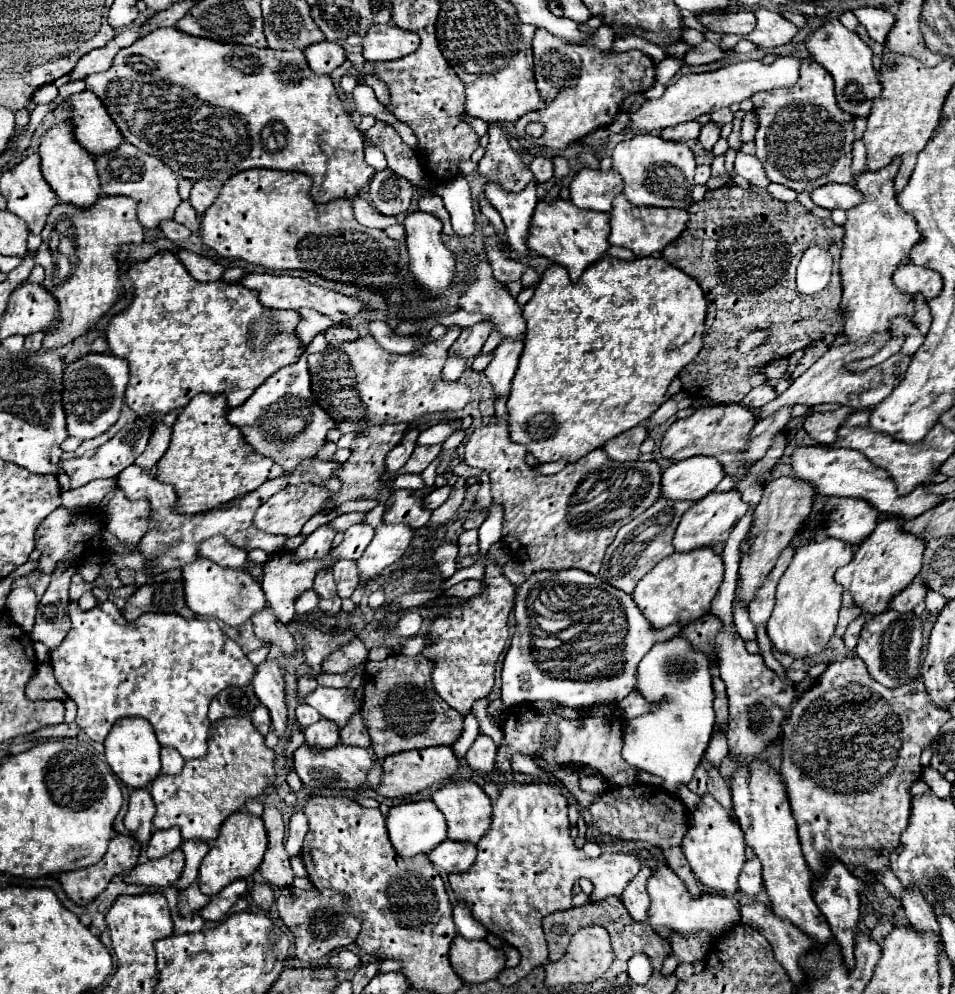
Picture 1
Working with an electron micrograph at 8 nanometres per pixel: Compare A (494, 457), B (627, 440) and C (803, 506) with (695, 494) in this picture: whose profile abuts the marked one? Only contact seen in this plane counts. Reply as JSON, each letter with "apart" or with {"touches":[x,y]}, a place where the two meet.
{"A":{"touches":[660,482]},"B":"apart","C":"apart"}

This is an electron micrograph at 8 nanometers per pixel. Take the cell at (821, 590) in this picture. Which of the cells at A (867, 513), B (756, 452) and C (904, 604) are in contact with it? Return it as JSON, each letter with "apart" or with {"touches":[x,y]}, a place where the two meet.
{"A":{"touches":[842,539]},"B":"apart","C":"apart"}

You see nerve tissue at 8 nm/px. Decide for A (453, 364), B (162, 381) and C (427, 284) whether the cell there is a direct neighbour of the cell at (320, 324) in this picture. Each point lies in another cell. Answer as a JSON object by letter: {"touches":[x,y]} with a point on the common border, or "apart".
{"A":"apart","B":{"touches":[296,330]},"C":"apart"}

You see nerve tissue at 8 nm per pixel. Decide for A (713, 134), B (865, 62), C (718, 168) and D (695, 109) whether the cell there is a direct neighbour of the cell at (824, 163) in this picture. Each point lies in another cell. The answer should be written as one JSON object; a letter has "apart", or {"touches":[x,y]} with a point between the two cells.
{"A":"apart","B":{"touches":[834,86]},"C":"apart","D":{"touches":[781,86]}}

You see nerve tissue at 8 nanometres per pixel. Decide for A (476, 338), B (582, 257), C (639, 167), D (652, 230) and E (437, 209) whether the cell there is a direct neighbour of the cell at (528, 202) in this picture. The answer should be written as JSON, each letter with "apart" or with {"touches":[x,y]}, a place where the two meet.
{"A":"apart","B":{"touches":[529,226]},"C":"apart","D":"apart","E":"apart"}

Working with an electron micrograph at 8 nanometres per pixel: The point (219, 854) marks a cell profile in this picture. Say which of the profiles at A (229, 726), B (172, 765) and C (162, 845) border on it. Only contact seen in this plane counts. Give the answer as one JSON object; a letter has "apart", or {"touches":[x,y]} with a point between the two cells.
{"A":{"touches":[223,824]},"B":"apart","C":"apart"}

